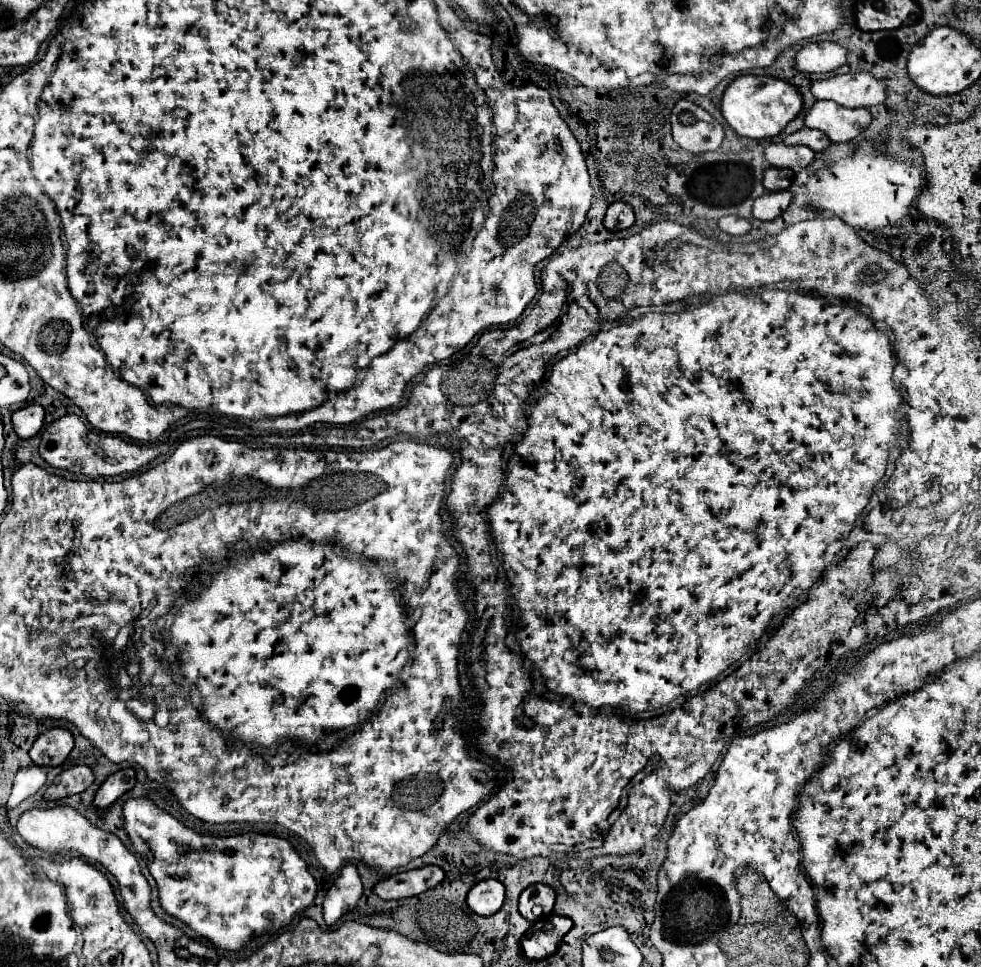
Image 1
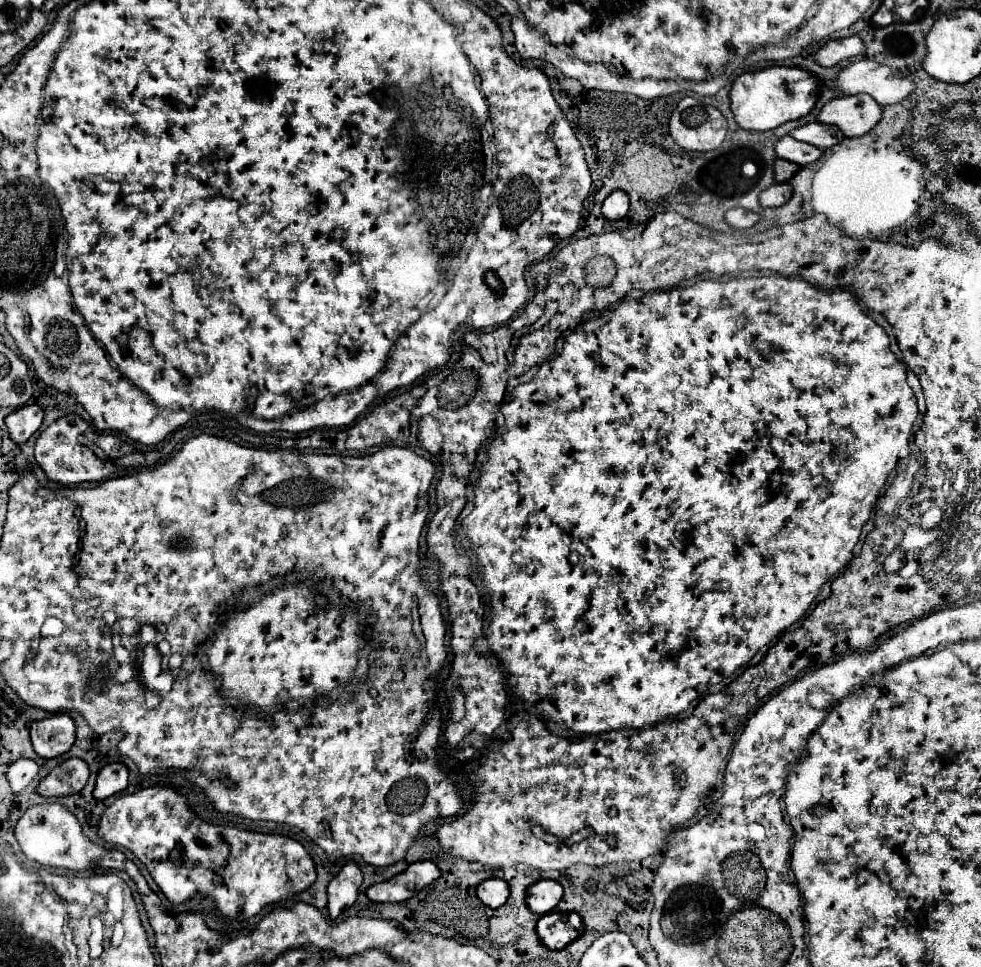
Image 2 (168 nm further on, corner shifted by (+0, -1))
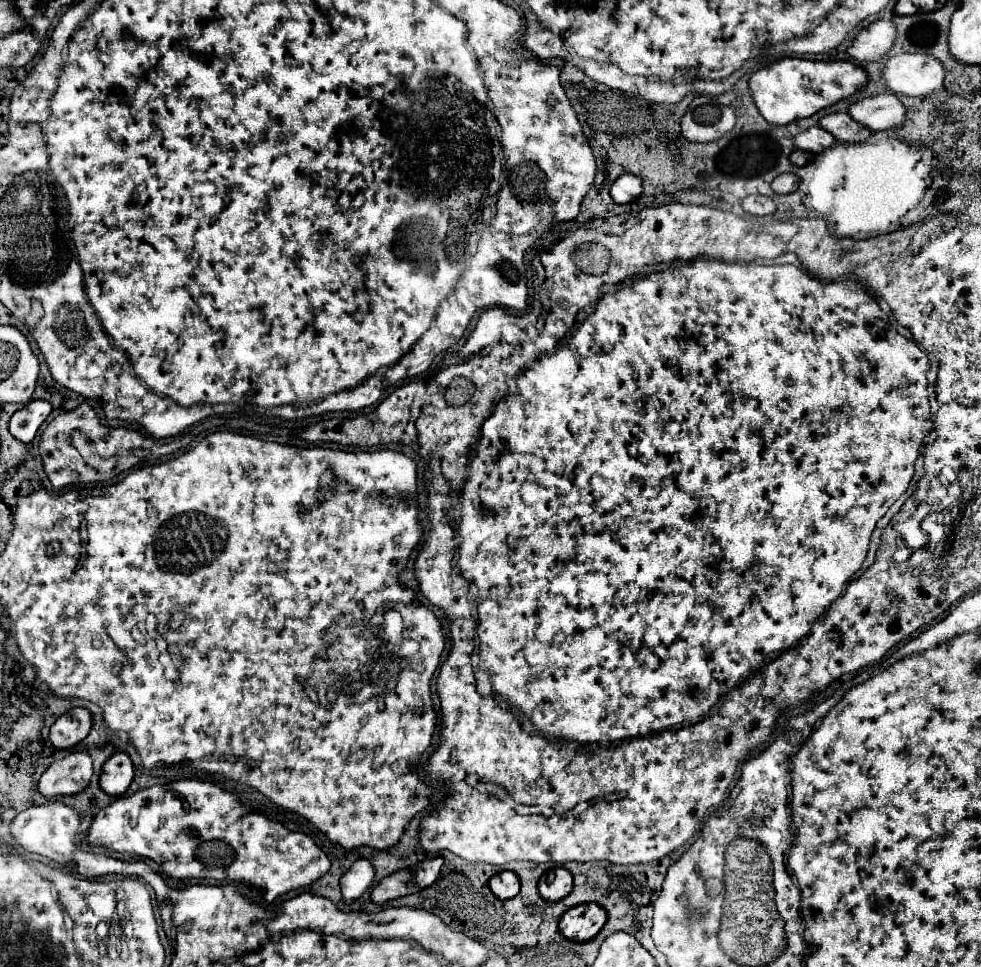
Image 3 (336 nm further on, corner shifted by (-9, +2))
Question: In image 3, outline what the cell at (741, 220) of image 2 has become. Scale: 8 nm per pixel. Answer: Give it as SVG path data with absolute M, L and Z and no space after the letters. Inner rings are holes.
M756 195L756 197L746 197L742 201L742 207L744 211L752 213L752 215L770 215L776 211L774 207L774 201L770 197L764 197L764 195Z

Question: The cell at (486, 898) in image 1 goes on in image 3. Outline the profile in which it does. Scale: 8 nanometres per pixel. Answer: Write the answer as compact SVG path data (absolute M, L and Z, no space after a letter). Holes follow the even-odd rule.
M502 871L490 879L490 889L498 899L512 899L520 891L520 879L512 871Z

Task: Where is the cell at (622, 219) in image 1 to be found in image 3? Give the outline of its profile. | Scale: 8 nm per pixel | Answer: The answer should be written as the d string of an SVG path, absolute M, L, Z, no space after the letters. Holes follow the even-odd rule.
M630 173L620 175L610 189L610 195L616 203L628 203L634 197L638 197L640 193L642 193L642 179L638 175L630 175Z

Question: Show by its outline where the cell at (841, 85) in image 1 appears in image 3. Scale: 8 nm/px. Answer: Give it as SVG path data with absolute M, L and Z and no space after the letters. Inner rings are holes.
M904 53L888 59L884 69L884 81L890 91L900 95L928 95L942 87L944 67L938 59L926 53Z

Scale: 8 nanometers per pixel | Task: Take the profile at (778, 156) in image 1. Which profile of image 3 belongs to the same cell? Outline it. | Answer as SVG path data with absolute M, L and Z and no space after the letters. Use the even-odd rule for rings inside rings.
M816 125L816 127L810 127L810 129L802 131L802 133L798 133L794 141L796 141L796 147L802 149L802 151L822 153L822 151L826 151L828 147L832 147L836 139L834 139L826 129L822 129L822 127Z

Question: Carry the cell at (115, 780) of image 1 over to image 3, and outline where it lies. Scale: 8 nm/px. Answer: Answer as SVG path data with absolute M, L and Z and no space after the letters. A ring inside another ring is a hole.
M114 753L100 773L100 789L108 795L122 795L132 783L134 767L128 753Z

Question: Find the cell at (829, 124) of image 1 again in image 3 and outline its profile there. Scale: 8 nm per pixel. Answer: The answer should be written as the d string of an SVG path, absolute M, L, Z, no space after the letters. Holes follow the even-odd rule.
M882 93L856 101L848 113L872 131L888 131L906 119L906 107L894 93Z

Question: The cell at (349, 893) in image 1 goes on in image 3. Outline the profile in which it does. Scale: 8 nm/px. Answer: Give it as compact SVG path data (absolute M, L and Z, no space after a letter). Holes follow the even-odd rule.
M358 859L354 865L342 875L340 879L340 889L342 897L346 903L358 899L374 881L374 867L370 865L368 859Z

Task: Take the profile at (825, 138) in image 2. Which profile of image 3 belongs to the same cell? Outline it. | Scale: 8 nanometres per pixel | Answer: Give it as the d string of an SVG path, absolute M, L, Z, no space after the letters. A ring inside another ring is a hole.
M848 113L826 115L820 119L820 127L824 127L828 133L832 133L838 141L862 143L872 135L872 131L868 127L862 127L860 123L856 123Z

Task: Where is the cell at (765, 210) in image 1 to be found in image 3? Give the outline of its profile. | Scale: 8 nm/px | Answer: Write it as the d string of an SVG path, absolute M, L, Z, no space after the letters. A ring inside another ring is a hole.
M782 173L772 181L772 189L776 193L794 193L800 185L800 179L794 173Z

